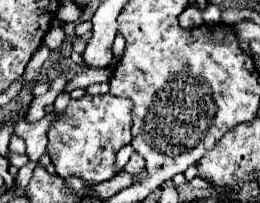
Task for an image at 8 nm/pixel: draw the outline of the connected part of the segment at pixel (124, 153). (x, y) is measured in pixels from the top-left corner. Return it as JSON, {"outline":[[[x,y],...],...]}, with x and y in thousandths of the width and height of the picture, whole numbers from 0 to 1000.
{"outline":[[[465,724],[465,734],[450,744],[450,764],[442,764],[442,823],[450,823],[450,852],[473,852],[473,823],[488,813],[504,754],[512,754],[504,724]]]}

